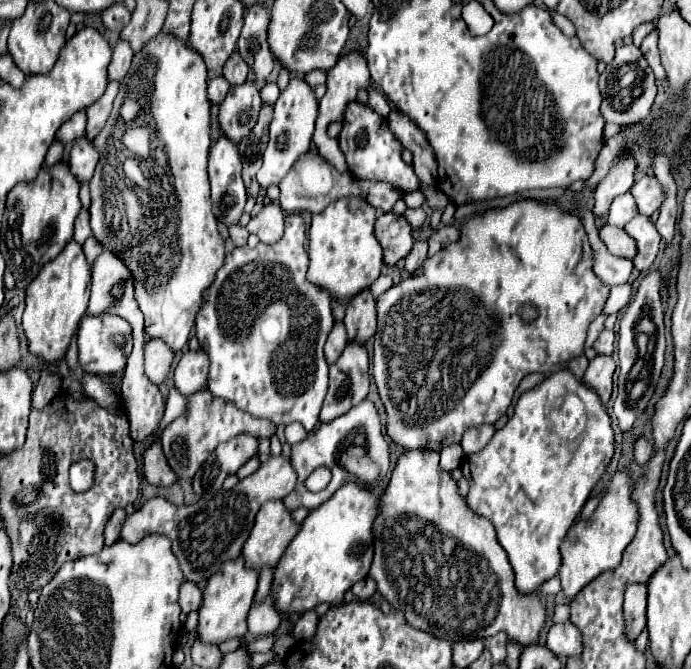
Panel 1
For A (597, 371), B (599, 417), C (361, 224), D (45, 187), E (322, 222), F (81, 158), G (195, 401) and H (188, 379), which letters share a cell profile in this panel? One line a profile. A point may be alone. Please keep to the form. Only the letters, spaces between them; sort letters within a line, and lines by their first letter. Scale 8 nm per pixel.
A
B
C E
D
F
G
H

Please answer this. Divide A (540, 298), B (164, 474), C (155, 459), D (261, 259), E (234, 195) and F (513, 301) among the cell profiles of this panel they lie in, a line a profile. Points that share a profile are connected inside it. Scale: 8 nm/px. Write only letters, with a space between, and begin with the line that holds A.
A F
B C
D
E

